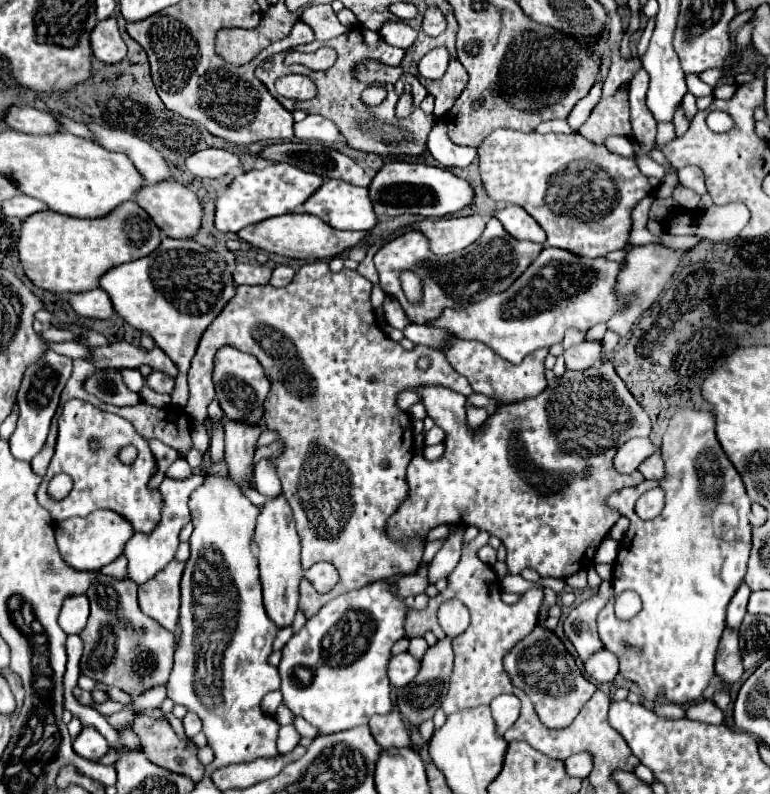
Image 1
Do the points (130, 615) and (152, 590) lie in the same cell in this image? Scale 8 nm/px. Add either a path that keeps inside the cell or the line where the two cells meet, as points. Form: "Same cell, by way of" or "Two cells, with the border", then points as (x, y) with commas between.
Two cells, with the border (138, 585), (138, 604), (140, 610), (145, 615), (151, 617), (151, 619), (155, 619), (168, 632), (175, 633)

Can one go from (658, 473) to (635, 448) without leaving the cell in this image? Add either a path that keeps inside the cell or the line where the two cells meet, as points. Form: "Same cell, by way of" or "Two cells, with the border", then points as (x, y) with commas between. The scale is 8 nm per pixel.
Two cells, with the border (638, 470), (638, 468), (644, 462), (646, 462), (647, 459), (650, 459), (653, 455), (659, 453)

